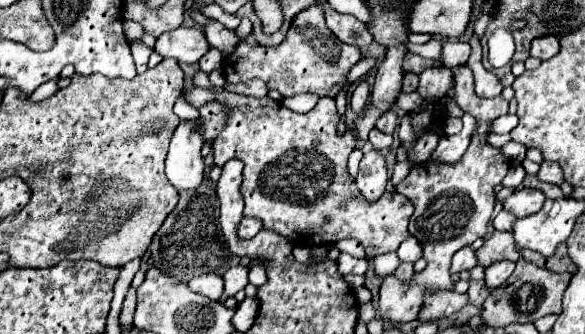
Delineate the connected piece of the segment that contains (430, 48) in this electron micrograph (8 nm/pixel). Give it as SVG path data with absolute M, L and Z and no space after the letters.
M436 39L428 41L426 45L414 45L414 43L406 43L406 47L408 47L408 51L412 51L412 53L418 53L418 55L422 55L424 58L435 59L442 63L442 45L440 45L440 41L436 41Z

